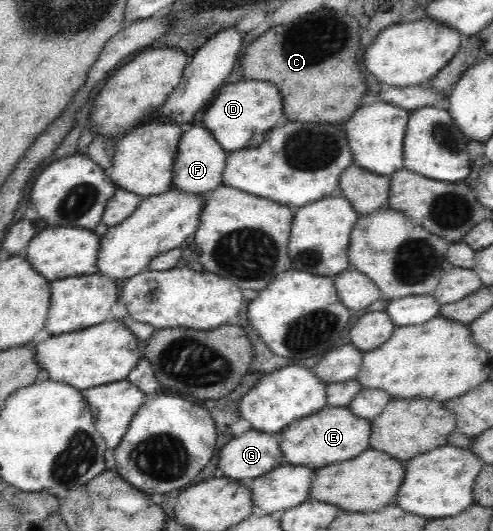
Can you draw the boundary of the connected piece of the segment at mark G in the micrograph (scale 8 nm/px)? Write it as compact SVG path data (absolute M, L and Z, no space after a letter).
M252 428L227 441L217 462L223 477L250 482L285 464L277 436L278 433L264 433Z

